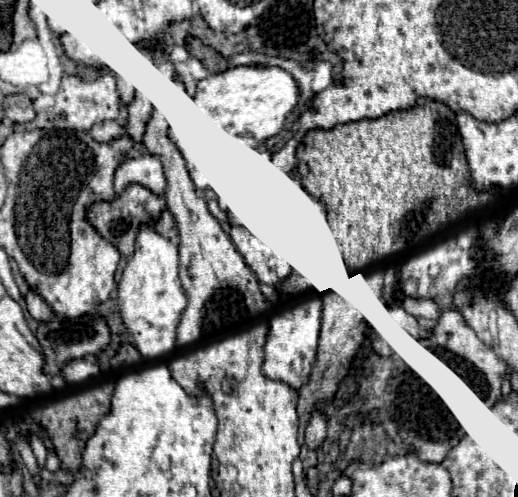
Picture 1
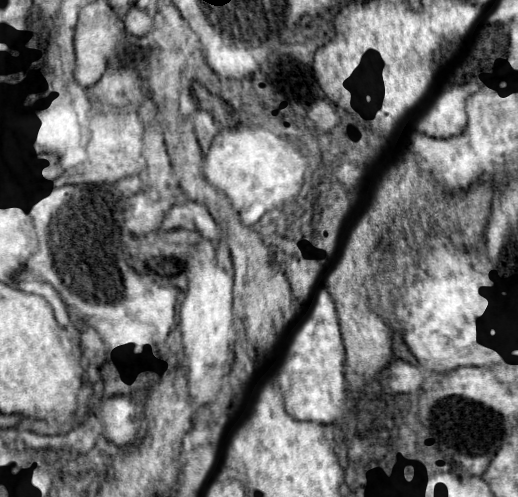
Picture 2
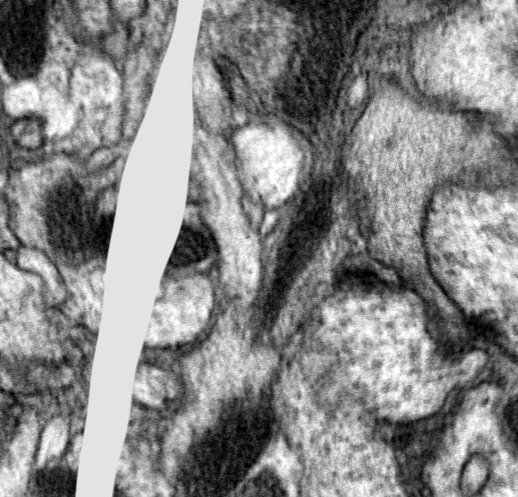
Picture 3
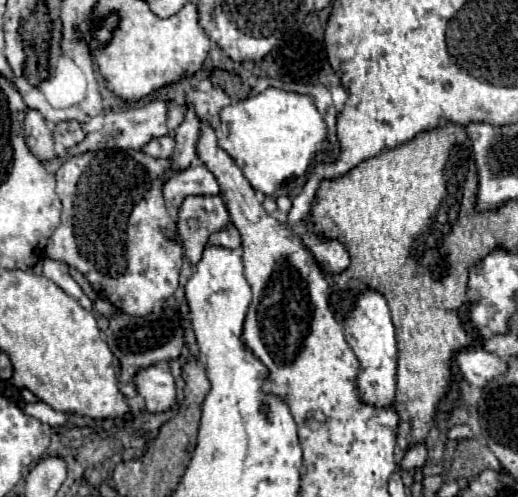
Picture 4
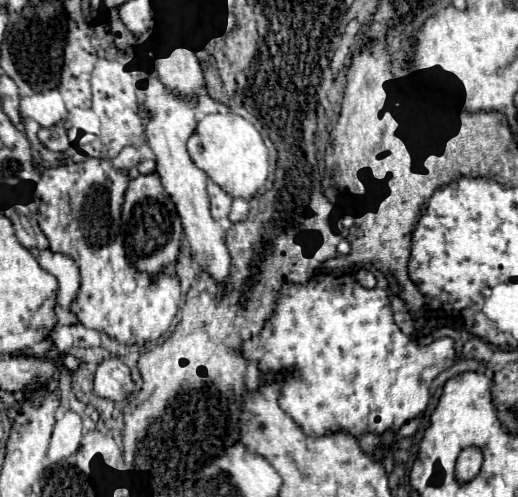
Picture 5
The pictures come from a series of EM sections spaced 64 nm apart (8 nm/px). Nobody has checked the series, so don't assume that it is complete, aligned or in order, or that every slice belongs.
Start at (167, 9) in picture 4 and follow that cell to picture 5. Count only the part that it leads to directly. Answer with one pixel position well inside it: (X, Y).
(136, 12)

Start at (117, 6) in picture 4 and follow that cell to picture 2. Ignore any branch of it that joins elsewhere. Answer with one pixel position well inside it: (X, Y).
(128, 70)

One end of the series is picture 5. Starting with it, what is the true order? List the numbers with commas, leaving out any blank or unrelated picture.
5, 3, 2, 1, 4

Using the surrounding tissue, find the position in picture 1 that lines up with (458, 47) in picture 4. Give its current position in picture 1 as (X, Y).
(444, 29)

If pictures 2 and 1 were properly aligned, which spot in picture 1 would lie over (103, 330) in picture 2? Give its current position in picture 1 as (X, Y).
(48, 300)

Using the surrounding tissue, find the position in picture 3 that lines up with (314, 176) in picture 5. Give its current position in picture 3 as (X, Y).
(335, 172)

